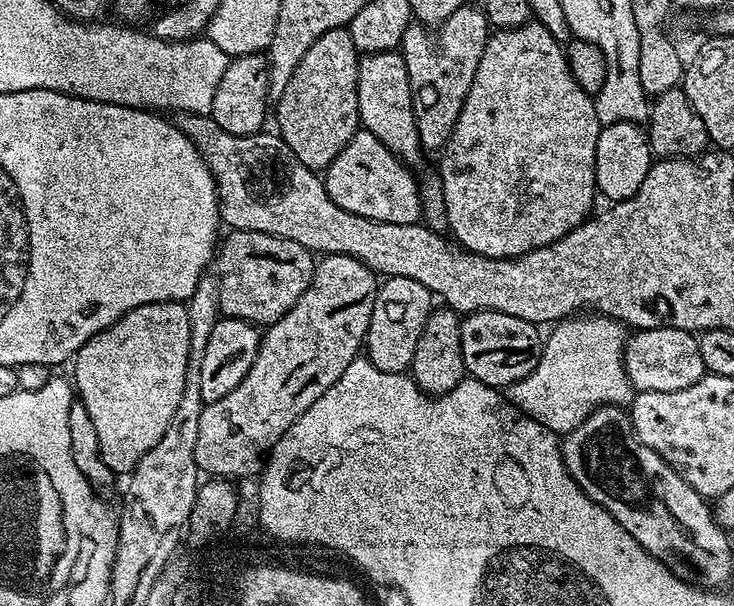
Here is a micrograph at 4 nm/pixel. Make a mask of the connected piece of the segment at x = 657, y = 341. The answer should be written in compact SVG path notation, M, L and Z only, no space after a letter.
M641 328L627 337L624 369L637 392L686 390L706 375L699 339L681 328Z

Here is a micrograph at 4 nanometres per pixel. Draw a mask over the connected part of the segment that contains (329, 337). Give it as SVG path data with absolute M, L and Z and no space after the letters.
M334 254L333 256L321 255L316 260L316 269L312 271L312 280L306 286L302 298L298 298L298 302L294 302L291 310L282 318L278 318L278 322L267 325L266 331L261 335L258 358L254 362L254 366L250 366L250 374L246 374L246 378L242 378L242 382L238 382L238 386L234 390L230 390L230 394L226 394L226 398L218 398L218 402L210 402L204 405L201 418L199 419L198 440L197 446L194 449L194 462L197 463L199 471L205 477L237 478L236 476L252 475L255 477L263 469L266 457L282 438L282 434L286 434L286 430L290 430L290 426L294 426L294 422L298 422L298 418L302 418L302 414L306 414L306 410L310 410L310 406L314 406L314 402L318 402L318 398L322 398L322 394L326 394L326 390L330 390L330 386L334 386L334 382L338 382L338 378L342 378L346 366L350 366L350 362L354 362L361 355L362 349L366 344L368 327L370 326L370 314L376 301L377 287L377 273L360 262L358 258L347 256L346 254Z

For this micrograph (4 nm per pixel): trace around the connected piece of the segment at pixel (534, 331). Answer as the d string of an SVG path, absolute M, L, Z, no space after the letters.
M481 310L467 313L461 319L460 324L464 371L471 379L481 380L483 384L489 384L492 388L508 389L514 382L526 378L526 374L533 372L542 358L545 337L537 325L526 322L522 318L514 318L510 314L502 314L501 312Z

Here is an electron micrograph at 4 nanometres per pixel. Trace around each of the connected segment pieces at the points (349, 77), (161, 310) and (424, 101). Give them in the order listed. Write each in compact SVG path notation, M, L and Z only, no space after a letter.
M347 28L326 30L306 50L302 62L294 70L282 98L275 101L278 135L294 150L298 162L307 168L323 170L361 127L358 114L358 65L361 53L356 51L354 38Z
M169 302L167 304L147 304L146 306L138 306L134 310L127 312L122 318L118 318L118 322L111 324L106 330L102 330L98 334L94 334L94 338L90 338L81 348L78 349L74 357L74 365L76 364L76 380L74 379L74 392L78 397L79 403L86 406L86 410L90 413L90 419L94 422L94 431L98 433L98 442L102 446L102 458L106 462L106 466L110 466L110 470L114 474L131 473L136 464L147 452L154 449L163 437L166 426L170 423L170 418L174 415L174 410L178 408L178 402L181 401L183 386L185 385L186 362L190 353L190 323L187 317L187 310L183 303Z
M471 6L454 10L454 14L450 14L450 18L442 21L435 30L413 22L404 31L402 51L406 70L410 74L420 143L425 149L440 150L448 143L448 137L466 102L466 94L470 94L470 86L474 82L482 50L486 50L489 35L487 16L479 7Z

